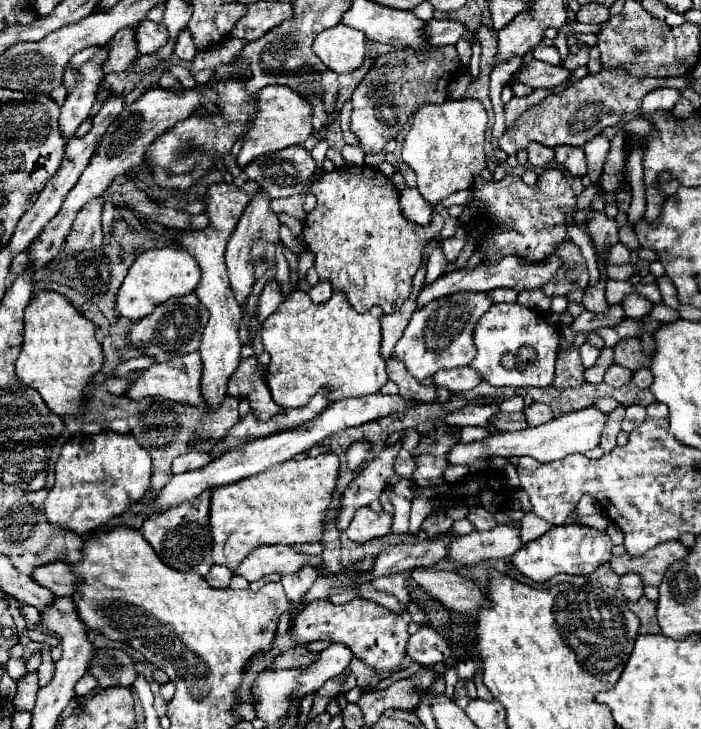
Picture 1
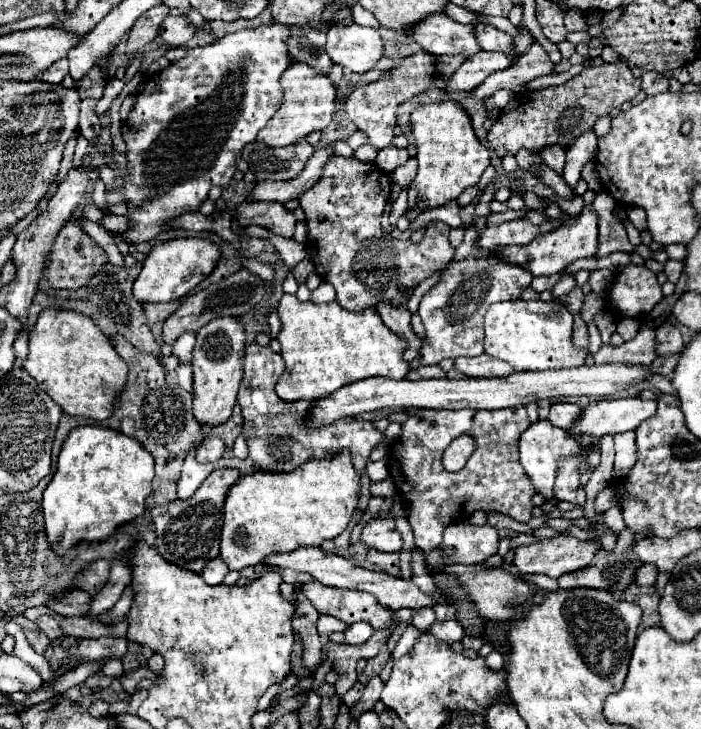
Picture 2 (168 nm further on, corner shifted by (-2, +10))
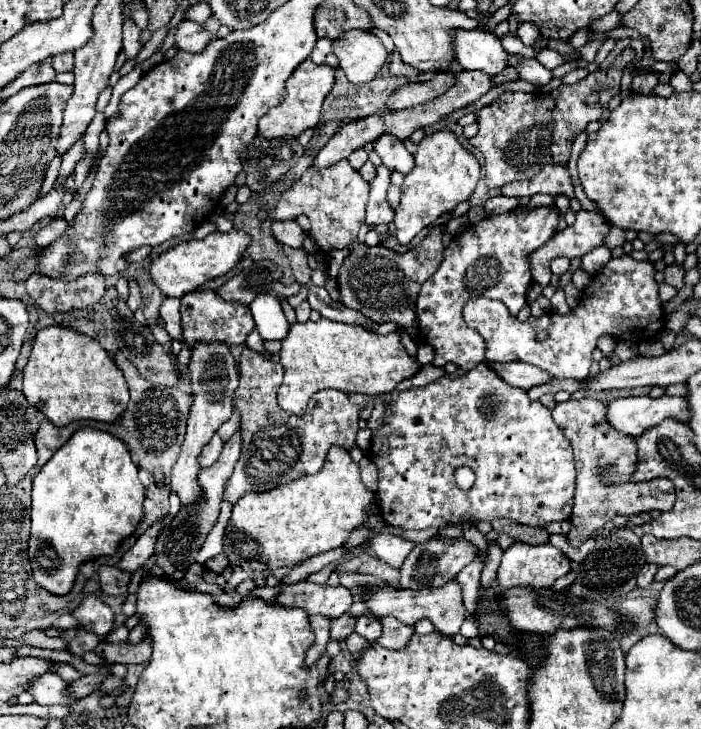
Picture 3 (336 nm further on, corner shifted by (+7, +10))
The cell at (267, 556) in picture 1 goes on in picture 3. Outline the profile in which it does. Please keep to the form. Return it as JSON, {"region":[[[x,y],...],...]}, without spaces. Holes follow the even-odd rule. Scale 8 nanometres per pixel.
{"region":[[[449,580],[441,588],[423,588],[423,590],[401,590],[401,588],[369,588],[365,590],[365,604],[373,610],[373,616],[393,616],[401,620],[403,624],[415,624],[423,618],[431,620],[435,628],[445,636],[455,636],[467,618],[465,606],[463,606],[463,592],[461,584],[457,580]]]}

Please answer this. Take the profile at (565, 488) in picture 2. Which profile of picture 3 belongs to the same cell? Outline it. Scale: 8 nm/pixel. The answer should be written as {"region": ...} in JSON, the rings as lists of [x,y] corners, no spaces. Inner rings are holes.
{"region":[[[485,362],[479,364],[475,370],[459,376],[459,378],[443,376],[443,378],[429,382],[421,388],[409,388],[409,390],[399,392],[393,400],[387,402],[383,424],[381,424],[381,428],[377,428],[373,432],[371,446],[369,446],[367,454],[369,454],[369,458],[373,458],[373,462],[379,470],[379,488],[375,492],[375,498],[377,498],[381,518],[385,524],[395,526],[395,528],[425,530],[429,526],[443,528],[447,524],[477,524],[479,520],[495,520],[495,518],[511,518],[517,524],[545,528],[551,522],[563,522],[563,520],[569,520],[569,516],[571,516],[573,494],[575,494],[575,462],[573,462],[573,450],[571,450],[569,440],[563,436],[563,432],[559,432],[557,424],[551,418],[549,408],[545,408],[541,402],[529,400],[525,390],[513,388],[511,384],[505,384],[505,380],[501,380],[493,372],[493,368],[485,368]],[[459,466],[469,466],[475,472],[475,484],[469,490],[461,490],[455,484],[455,470]]]}

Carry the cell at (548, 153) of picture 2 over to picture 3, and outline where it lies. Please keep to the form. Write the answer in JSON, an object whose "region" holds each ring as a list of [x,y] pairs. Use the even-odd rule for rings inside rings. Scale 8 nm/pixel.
{"region":[[[547,164],[537,176],[533,176],[527,182],[517,182],[517,186],[505,186],[505,190],[501,190],[501,196],[507,198],[523,198],[523,196],[533,196],[533,194],[551,194],[551,196],[567,196],[573,198],[573,182],[571,182],[571,174],[567,170],[567,166],[559,166],[559,164]]]}

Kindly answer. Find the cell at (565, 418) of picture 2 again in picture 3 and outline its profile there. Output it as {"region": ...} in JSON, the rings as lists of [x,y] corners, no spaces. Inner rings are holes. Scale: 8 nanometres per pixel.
{"region":[[[581,398],[561,402],[553,408],[553,420],[561,432],[569,438],[575,450],[577,488],[573,498],[571,530],[567,540],[571,546],[579,546],[591,538],[593,532],[605,526],[615,516],[633,516],[641,512],[659,510],[665,512],[675,504],[675,488],[665,478],[653,478],[647,482],[633,482],[631,474],[637,470],[637,446],[635,438],[617,432],[605,420],[607,404],[595,398]]]}

